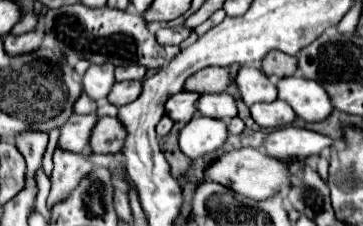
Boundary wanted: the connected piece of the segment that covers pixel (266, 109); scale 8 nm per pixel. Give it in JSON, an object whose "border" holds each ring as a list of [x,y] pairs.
{"border":[[[275,100],[271,104],[255,104],[251,108],[251,116],[261,128],[287,126],[297,118],[297,114],[293,114],[293,108],[281,100]]]}

